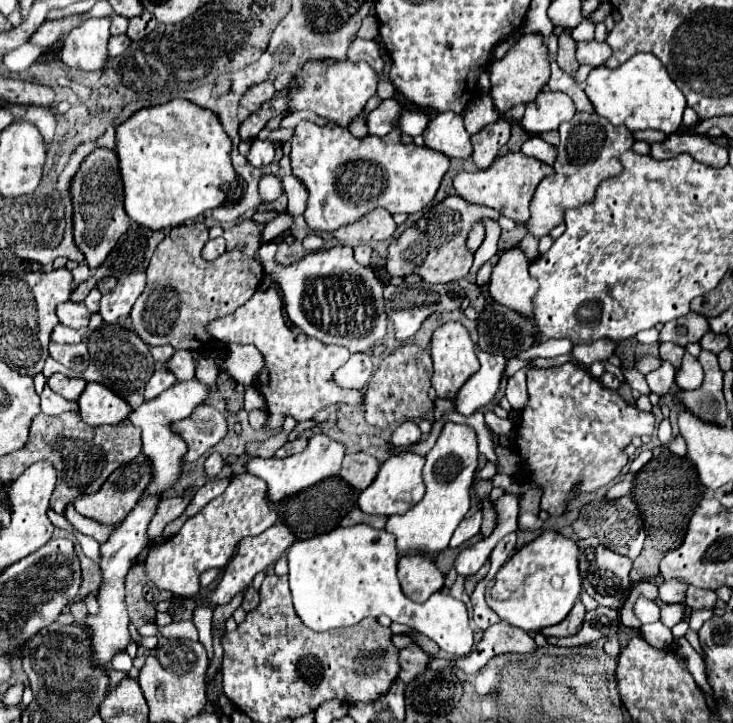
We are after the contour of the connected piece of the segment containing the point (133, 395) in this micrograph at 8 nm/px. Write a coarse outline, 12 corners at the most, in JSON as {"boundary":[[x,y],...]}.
{"boundary":[[103,323],[89,335],[87,381],[139,407],[149,347]]}

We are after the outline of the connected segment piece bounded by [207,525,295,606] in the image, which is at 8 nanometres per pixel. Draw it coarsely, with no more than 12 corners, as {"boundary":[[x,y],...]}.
{"boundary":[[287,525],[245,537],[207,595],[225,605],[295,541]]}

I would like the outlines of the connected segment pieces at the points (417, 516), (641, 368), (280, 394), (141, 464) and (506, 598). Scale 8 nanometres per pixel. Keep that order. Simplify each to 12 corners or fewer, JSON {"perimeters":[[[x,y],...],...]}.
{"perimeters":[[[447,421],[423,467],[425,497],[387,531],[439,553],[469,511],[477,435]],[[643,355],[633,361],[639,373],[657,369],[661,359]],[[257,291],[207,325],[265,357],[267,427],[359,403],[333,381],[351,353],[295,333],[281,295]],[[143,455],[77,499],[77,513],[119,525],[151,479]],[[577,543],[521,547],[485,589],[509,625],[561,623],[579,597]]]}

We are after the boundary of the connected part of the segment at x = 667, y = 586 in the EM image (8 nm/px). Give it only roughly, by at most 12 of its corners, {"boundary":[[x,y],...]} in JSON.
{"boundary":[[681,581],[659,585],[663,603],[683,603],[687,585]]}

